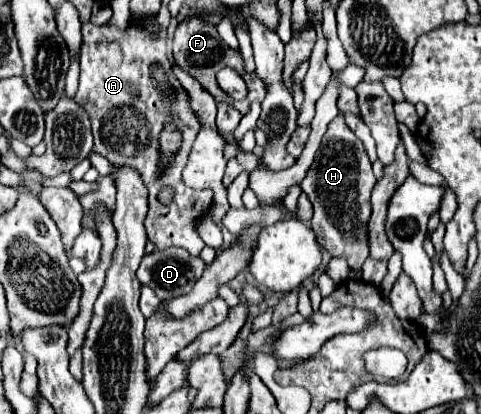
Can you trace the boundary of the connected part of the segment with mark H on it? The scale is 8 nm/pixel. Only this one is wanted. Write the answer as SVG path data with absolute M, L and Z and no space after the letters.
M338 114L330 122L320 150L316 152L316 158L302 180L302 190L308 194L308 200L314 206L312 228L316 230L320 246L328 250L332 258L344 258L352 268L360 268L370 256L368 220L372 212L370 196L374 184L376 178L362 142Z

